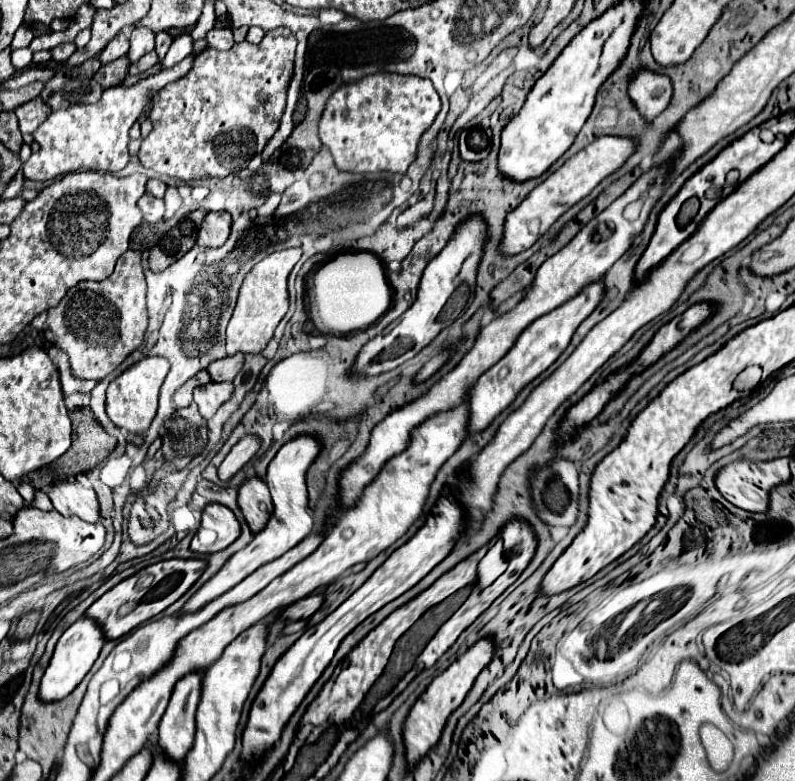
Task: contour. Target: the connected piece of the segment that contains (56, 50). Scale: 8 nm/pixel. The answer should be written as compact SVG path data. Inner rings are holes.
M63 43L63 45L53 47L53 49L51 49L53 61L55 61L55 63L63 63L63 61L67 61L67 59L73 55L73 51L75 51L75 49L77 49L77 47L75 47L75 43Z

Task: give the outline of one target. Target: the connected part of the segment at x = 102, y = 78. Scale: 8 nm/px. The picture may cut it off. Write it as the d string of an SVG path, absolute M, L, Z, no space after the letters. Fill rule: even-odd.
M121 57L109 65L103 65L97 73L95 73L95 81L101 85L101 87L115 87L115 85L121 85L121 81L125 79L127 75L127 67L129 67L129 61L127 57Z

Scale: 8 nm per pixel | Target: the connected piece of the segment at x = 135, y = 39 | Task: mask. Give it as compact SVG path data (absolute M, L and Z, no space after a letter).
M133 27L133 31L131 31L131 49L129 49L127 57L131 61L137 61L147 51L151 51L153 45L155 45L155 33L151 29L147 29L147 27Z

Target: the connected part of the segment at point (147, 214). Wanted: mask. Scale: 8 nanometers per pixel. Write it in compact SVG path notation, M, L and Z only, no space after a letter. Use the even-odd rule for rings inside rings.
M145 193L145 195L139 199L137 205L139 205L139 209L141 209L141 213L143 213L143 219L145 219L147 223L157 223L157 221L163 219L163 213L165 213L163 199L157 199L157 197Z

